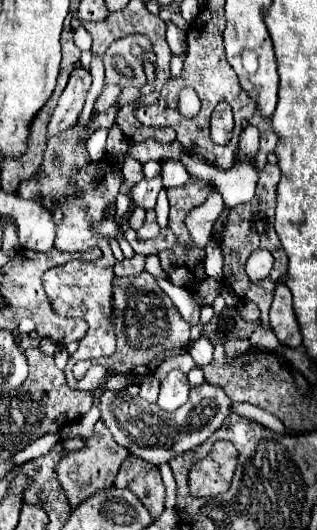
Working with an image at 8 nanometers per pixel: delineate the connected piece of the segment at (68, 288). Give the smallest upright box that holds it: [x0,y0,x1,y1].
[43,236,115,392]

